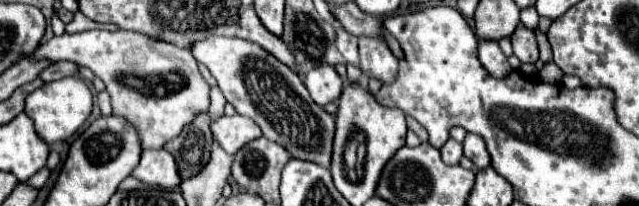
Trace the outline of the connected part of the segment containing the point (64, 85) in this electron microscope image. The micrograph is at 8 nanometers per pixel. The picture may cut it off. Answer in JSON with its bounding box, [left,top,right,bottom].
[24,77,92,145]

